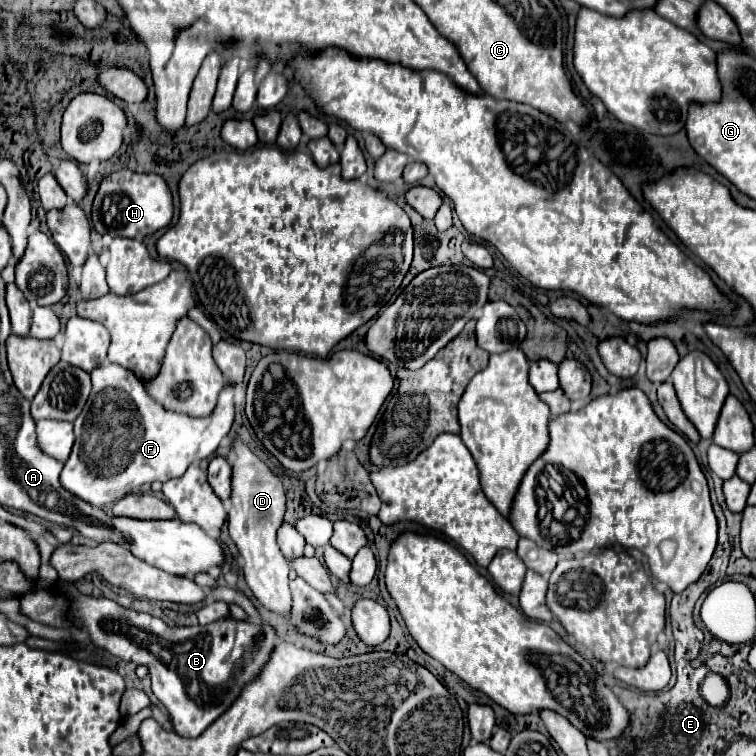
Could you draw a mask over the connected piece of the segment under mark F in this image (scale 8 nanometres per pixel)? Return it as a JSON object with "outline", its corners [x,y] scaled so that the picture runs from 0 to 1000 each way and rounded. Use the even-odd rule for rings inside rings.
{"outline":[[[134,481],[131,487],[120,492],[120,503],[123,503],[120,524],[107,550],[102,550],[97,561],[99,587],[97,587],[97,598],[91,608],[83,616],[81,640],[86,648],[97,651],[107,661],[134,672],[142,672],[152,667],[155,661],[160,661],[165,653],[184,648],[184,643],[192,638],[202,640],[202,638],[218,638],[218,635],[239,630],[247,622],[247,616],[253,616],[255,611],[276,606],[287,595],[292,582],[300,577],[308,561],[308,548],[311,548],[308,513],[303,511],[295,513],[282,550],[253,553],[253,550],[239,550],[231,545],[218,545],[218,540],[213,540],[202,526],[192,524],[192,513],[187,503],[181,503],[181,497],[176,497],[176,492],[163,484]]]}

